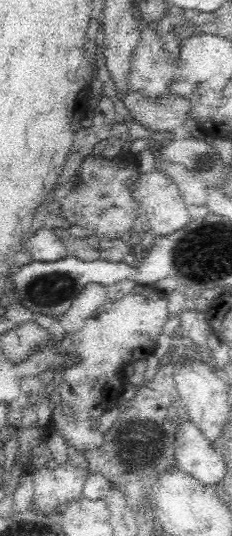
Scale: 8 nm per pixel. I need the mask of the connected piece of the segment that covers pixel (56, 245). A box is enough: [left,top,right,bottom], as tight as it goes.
[24,224,68,262]

